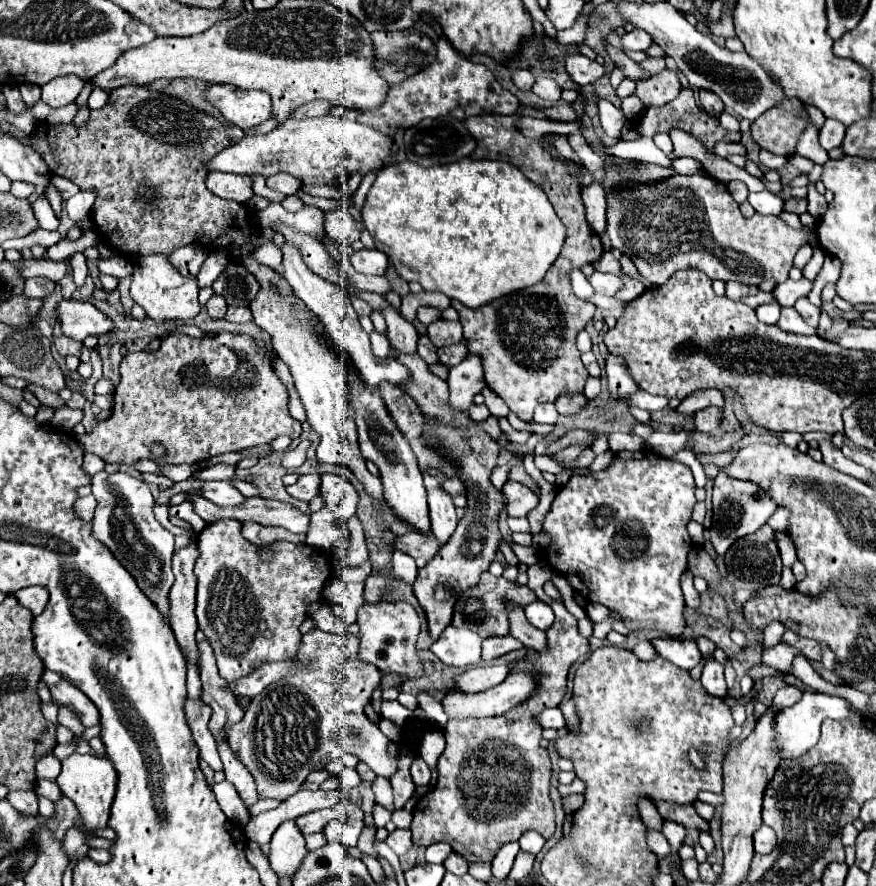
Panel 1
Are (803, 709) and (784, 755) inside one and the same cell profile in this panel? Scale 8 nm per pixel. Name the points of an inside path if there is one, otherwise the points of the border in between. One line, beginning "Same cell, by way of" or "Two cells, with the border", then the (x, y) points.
Same cell, by way of (799, 732)

